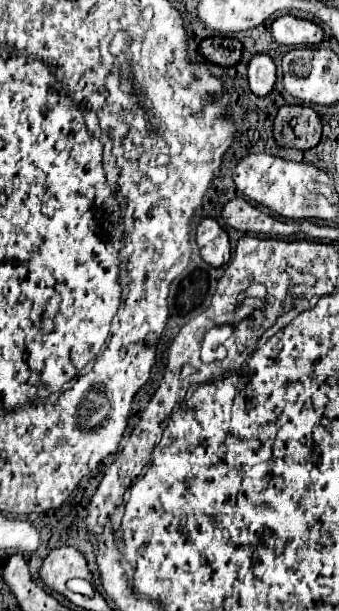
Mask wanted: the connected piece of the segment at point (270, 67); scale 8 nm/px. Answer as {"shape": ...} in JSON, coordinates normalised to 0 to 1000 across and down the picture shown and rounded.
{"shape":[[[749,90],[732,103],[737,149],[761,159],[785,159],[814,139],[814,106],[791,90]]]}

